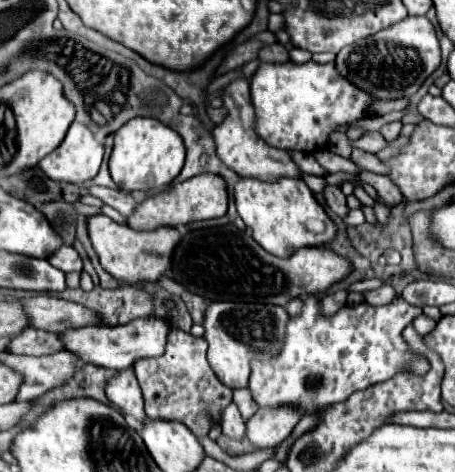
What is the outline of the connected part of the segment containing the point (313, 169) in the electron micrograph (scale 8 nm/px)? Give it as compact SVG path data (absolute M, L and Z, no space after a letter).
M290 151L290 153L292 153L294 161L300 165L300 169L302 169L304 173L308 173L308 175L318 175L318 177L326 177L326 175L328 175L328 171L322 169L312 155L302 153L302 151Z

